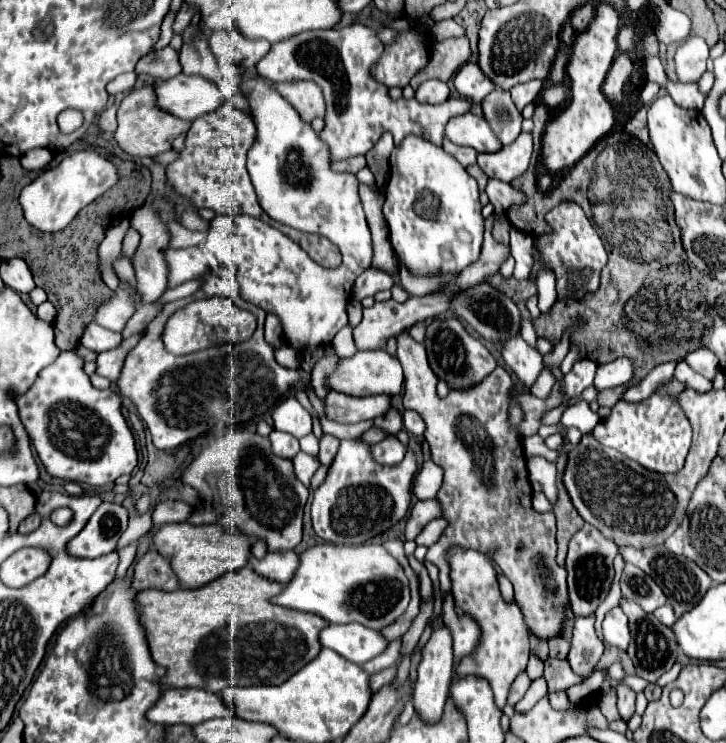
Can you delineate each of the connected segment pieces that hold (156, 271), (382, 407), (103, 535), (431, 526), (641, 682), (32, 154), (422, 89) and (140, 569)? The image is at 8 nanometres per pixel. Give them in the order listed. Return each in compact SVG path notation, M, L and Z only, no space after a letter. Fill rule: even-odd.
M141 206L131 214L129 220L131 228L137 230L143 236L143 242L139 244L135 256L133 256L133 268L137 274L137 288L141 294L143 304L151 304L155 302L165 290L167 290L167 264L165 264L165 256L167 250L171 246L171 232L167 228L167 224L149 208L149 206Z
M331 390L325 396L325 412L331 420L353 424L363 420L375 420L391 410L391 396L347 396Z
M103 502L85 528L67 544L67 554L77 558L99 558L117 548L127 528L127 510L119 504Z
M437 518L437 520L429 522L429 524L423 528L423 532L415 538L415 542L429 548L431 544L435 544L435 542L441 538L441 534L445 532L447 526L449 526L449 522L447 522L445 518Z
M635 675L635 676L625 676L623 680L616 681L611 678L610 683L613 682L614 688L616 688L620 683L626 684L629 686L634 692L639 693L645 689L645 687L648 685L648 682L644 680L643 678Z
M39 148L39 150L29 150L25 152L19 160L21 160L21 166L25 170L43 170L53 158L53 152L51 150L45 150L45 148Z
M427 80L417 88L415 98L427 104L441 104L449 98L449 86L447 82L441 82L441 80Z
M143 554L135 560L135 588L137 590L179 590L179 578L173 572L171 564L161 558L161 554Z

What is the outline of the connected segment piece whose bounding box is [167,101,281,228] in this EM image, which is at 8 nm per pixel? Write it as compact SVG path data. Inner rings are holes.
M230 101L225 102L223 108L219 108L219 112L211 112L211 116L199 116L199 120L191 124L191 130L185 138L185 150L179 154L175 162L167 166L167 184L179 198L189 200L197 208L203 206L211 208L213 212L219 212L223 208L223 202L229 202L231 198L231 202L237 202L243 214L259 218L271 224L273 228L281 228L281 224L273 222L259 208L251 178L245 168L245 156L253 140L255 126L252 119L245 112L235 108Z

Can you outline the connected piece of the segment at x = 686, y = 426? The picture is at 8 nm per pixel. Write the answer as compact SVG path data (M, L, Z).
M673 380L671 384L659 388L651 398L643 402L615 404L611 416L603 418L593 428L593 436L603 446L623 452L625 456L643 464L645 468L651 468L655 472L673 472L673 474L679 472L679 468L683 468L685 456L691 446L691 424L683 416L679 404L675 404L675 394L679 394L681 390L683 384Z

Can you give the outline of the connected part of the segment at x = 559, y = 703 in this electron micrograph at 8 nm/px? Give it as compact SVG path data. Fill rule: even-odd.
M549 692L547 694L547 700L549 704L555 708L555 710L569 710L569 708L575 708L577 704L569 704L565 692Z

